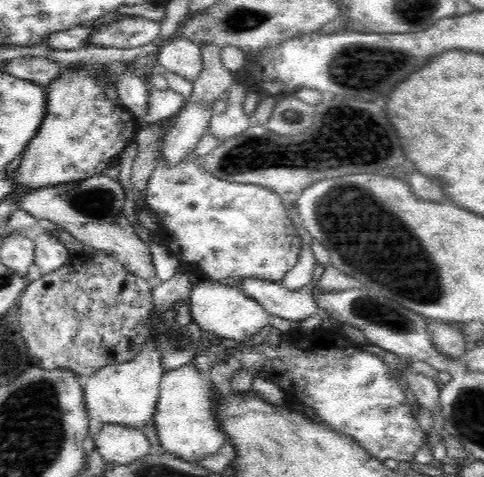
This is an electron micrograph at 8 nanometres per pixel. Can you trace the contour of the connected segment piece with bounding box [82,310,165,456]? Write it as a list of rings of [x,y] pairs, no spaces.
[[[154,310],[154,314],[151,316],[151,328],[153,329],[148,333],[145,343],[142,345],[140,352],[134,360],[123,362],[120,365],[104,365],[102,368],[96,370],[92,376],[82,380],[85,405],[89,418],[89,431],[83,442],[83,447],[88,456],[90,456],[89,452],[95,448],[95,436],[97,432],[100,432],[103,424],[120,424],[126,427],[138,428],[142,428],[146,424],[153,424],[153,414],[156,410],[159,395],[159,384],[162,375],[165,373],[164,368],[162,368],[162,362],[160,361],[162,350],[156,347],[156,338],[154,338],[154,336],[159,334],[156,328],[160,326],[160,322],[162,322],[162,314],[158,310]]]

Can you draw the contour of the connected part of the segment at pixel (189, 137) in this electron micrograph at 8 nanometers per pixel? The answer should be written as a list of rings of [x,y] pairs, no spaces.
[[[200,45],[202,54],[202,70],[198,78],[193,81],[193,90],[191,95],[186,98],[187,101],[183,104],[182,110],[177,115],[174,126],[171,126],[165,137],[163,138],[163,149],[161,156],[169,166],[178,166],[180,162],[184,162],[184,158],[188,156],[188,152],[193,150],[198,144],[203,134],[209,130],[210,120],[215,115],[212,109],[212,104],[215,100],[220,99],[224,92],[237,82],[238,76],[234,72],[228,71],[222,63],[221,53],[222,49],[212,47],[212,45]]]

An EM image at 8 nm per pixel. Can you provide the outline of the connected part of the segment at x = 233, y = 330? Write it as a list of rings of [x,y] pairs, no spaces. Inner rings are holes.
[[[203,278],[191,288],[189,298],[193,322],[196,322],[201,329],[208,331],[208,334],[221,339],[245,341],[262,330],[264,326],[268,326],[272,318],[260,303],[248,297],[242,289],[223,285],[208,278]]]

